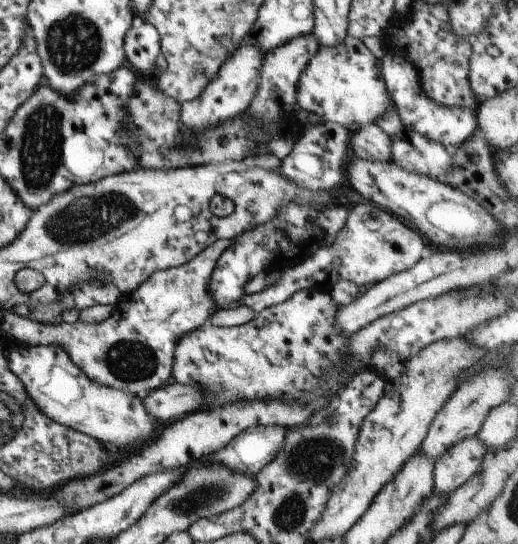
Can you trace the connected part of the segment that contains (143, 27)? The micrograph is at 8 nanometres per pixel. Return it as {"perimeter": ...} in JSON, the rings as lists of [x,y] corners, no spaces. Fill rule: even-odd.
{"perimeter":[[[133,16],[131,26],[124,39],[126,65],[135,72],[148,71],[160,64],[161,43],[158,30],[149,23]]]}

